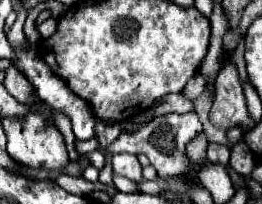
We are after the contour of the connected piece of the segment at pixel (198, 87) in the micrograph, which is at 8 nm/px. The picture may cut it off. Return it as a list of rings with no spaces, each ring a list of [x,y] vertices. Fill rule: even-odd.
[[[197,74],[197,76],[193,76],[193,78],[187,82],[187,86],[185,86],[183,94],[185,94],[187,98],[195,100],[195,98],[205,90],[205,84],[207,84],[207,78],[205,78],[205,76],[201,76],[201,74]]]

